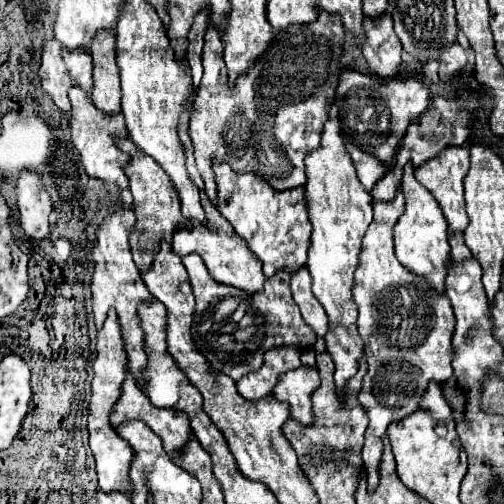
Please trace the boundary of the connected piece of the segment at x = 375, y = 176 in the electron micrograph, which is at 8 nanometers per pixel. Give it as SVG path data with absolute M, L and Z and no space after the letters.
M352 145L346 147L346 149L348 149L350 157L352 157L352 163L354 163L354 167L356 167L356 173L358 173L360 183L364 185L366 191L370 191L370 189L374 187L374 183L376 183L390 167L382 165L380 161L376 161L376 159L370 157L368 153L362 153L360 149L356 149L356 147L352 147Z

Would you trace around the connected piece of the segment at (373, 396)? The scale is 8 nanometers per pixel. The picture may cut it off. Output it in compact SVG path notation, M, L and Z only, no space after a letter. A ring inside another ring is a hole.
M398 189L392 201L374 203L374 221L370 223L364 239L360 265L354 273L354 301L358 305L358 333L366 347L368 373L364 377L362 391L358 395L360 403L368 411L370 423L366 429L366 443L362 447L362 459L366 469L368 491L376 489L380 481L378 467L382 459L382 439L386 437L386 427L392 421L400 421L406 415L418 411L420 401L428 389L428 383L446 381L452 375L452 331L454 313L448 297L436 293L424 279L412 275L404 269L396 255L392 243L392 229L400 215L404 213L404 195ZM370 347L380 347L376 353Z

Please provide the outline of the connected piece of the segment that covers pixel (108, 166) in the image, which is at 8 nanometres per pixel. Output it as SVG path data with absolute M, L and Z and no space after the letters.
M80 87L70 89L70 103L72 103L72 119L70 119L72 143L80 153L80 159L82 159L86 173L94 179L114 183L120 189L126 189L128 179L124 175L124 167L130 163L130 157L116 147L116 139L128 137L128 131L124 125L124 115L118 113L118 115L110 117L110 115L104 115L102 111L96 111L96 107L92 105L90 93L82 91Z

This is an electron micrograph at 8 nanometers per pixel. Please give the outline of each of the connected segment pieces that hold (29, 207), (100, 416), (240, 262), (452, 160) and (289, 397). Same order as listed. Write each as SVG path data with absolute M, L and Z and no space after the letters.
M32 171L20 173L16 187L16 203L24 233L32 239L46 239L50 233L48 215L52 211L52 201L42 185L40 175Z
M110 311L104 327L98 331L98 357L94 361L94 379L92 379L92 399L90 399L90 415L88 415L88 433L90 433L90 449L96 459L98 483L104 493L120 491L130 495L132 493L132 479L130 479L130 463L134 459L132 445L124 441L114 427L110 425L110 411L120 399L124 375L128 373L128 353L124 351L124 341L120 333L120 321L116 319L116 311Z
M180 119L180 137L182 137L182 143L186 147L186 167L188 167L188 175L190 179L200 187L200 197L202 197L202 207L206 211L206 219L208 219L208 225L200 225L198 221L192 221L192 227L188 229L178 229L174 233L174 241L172 241L172 249L174 253L178 253L180 257L196 251L204 263L206 263L206 269L210 271L212 279L216 279L218 283L226 283L226 285L232 285L232 287L240 287L242 291L248 291L248 293L254 293L258 289L262 289L266 277L262 273L262 267L260 267L260 259L256 259L256 255L252 255L250 247L244 243L244 239L240 239L240 235L236 235L236 231L232 229L232 225L218 213L218 209L210 203L208 195L204 193L204 183L200 179L200 173L196 171L196 163L194 163L194 153L192 153L192 143L190 143L190 137L188 137L188 119Z
M466 145L462 147L446 147L440 155L434 159L426 161L416 169L416 179L434 195L438 201L446 221L448 221L448 231L452 233L462 233L464 227L468 225L468 213L464 209L464 177L470 167L470 151Z
M300 367L294 371L288 371L278 379L278 385L274 387L272 395L278 401L288 401L290 403L290 413L292 419L298 419L300 423L312 423L312 403L310 395L316 391L320 385L318 379L318 369L316 367Z

